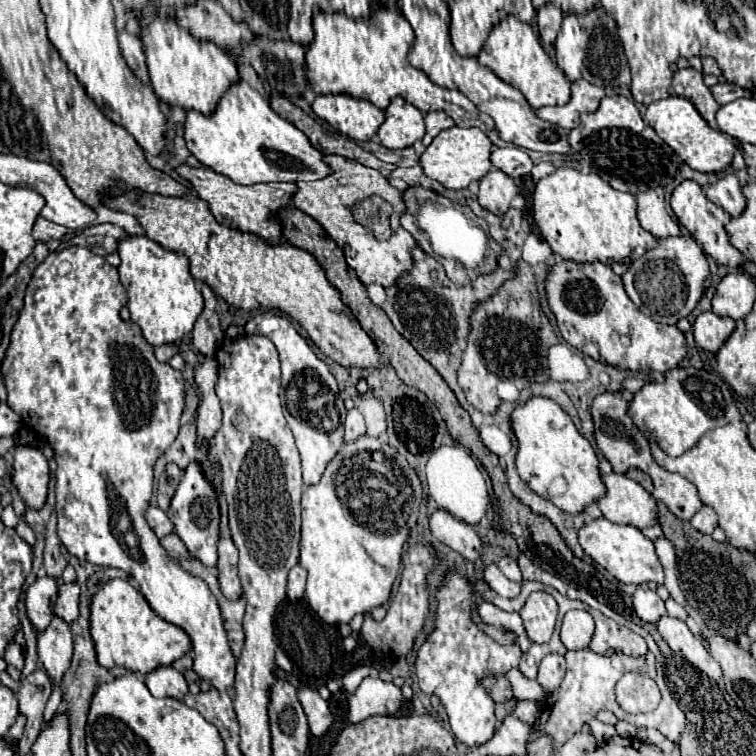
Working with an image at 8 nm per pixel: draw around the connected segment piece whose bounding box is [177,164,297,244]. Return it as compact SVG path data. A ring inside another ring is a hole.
M179 166L177 168L179 176L185 178L187 182L193 184L193 190L209 202L213 216L217 218L219 224L241 230L241 232L251 232L259 238L263 238L267 244L279 244L281 242L281 222L277 218L277 212L285 208L293 194L297 192L295 184L255 184L255 186L241 186L229 180L223 174L213 172L211 168L191 168L191 166Z

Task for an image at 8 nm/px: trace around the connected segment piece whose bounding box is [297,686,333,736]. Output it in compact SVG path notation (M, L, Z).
M304 686L299 689L299 702L307 714L309 720L309 728L313 736L321 736L329 730L333 718L331 718L331 710L327 706L327 702L319 696L317 690Z

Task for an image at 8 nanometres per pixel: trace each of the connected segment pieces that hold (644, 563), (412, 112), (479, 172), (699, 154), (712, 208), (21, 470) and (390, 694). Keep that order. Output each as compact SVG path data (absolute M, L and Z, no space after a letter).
M607 518L591 520L579 530L579 542L583 550L597 562L601 564L611 576L615 576L623 584L645 584L645 582L655 582L663 584L663 566L655 554L653 542L641 534L639 528L635 526L623 526L609 522Z
M395 96L385 108L385 122L379 126L379 138L385 148L399 150L421 140L425 134L423 112L407 100Z
M453 126L433 138L433 142L421 154L421 166L429 178L441 182L445 188L461 190L461 188L467 188L471 182L481 180L489 172L491 146L493 144L483 130Z
M669 96L669 98L653 102L651 106L647 106L645 120L657 132L657 136L661 136L661 140L665 140L665 144L669 144L677 152L677 156L685 164L689 164L695 172L717 174L717 172L723 172L727 166L731 166L733 154L737 150L733 140L709 128L703 116L687 98Z
M683 180L671 194L671 208L673 208L679 224L687 228L687 232L703 246L705 254L709 254L717 264L723 264L729 268L739 268L747 262L747 258L737 248L733 248L733 244L729 242L729 234L725 232L725 226L729 224L731 216L723 208L709 202L697 182Z
M17 446L13 452L13 484L27 508L41 510L47 500L49 464L39 448Z
M365 678L349 696L349 722L357 724L375 714L395 714L401 706L401 688L381 678Z

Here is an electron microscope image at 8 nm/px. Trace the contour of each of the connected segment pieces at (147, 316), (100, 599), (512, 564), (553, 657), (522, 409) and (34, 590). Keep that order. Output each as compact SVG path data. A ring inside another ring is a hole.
M127 236L117 246L121 256L119 278L129 296L131 320L139 324L149 344L161 346L189 336L197 316L203 312L203 296L189 272L189 260L179 252L161 248L147 236Z
M115 578L91 600L91 636L97 660L103 668L123 666L131 672L149 674L159 666L171 666L191 650L187 632L153 612L145 596L127 580Z
M505 556L505 558L501 558L501 562L499 562L497 566L499 566L499 570L501 570L509 580L515 580L515 582L519 582L519 580L521 580L519 566L517 566L517 562L515 562L513 558Z
M549 654L541 660L537 682L545 690L545 696L551 696L565 676L565 658L561 654Z
M531 398L525 406L517 406L511 414L513 432L519 440L517 452L517 470L521 478L531 486L531 490L539 496L549 496L549 500L569 514L581 514L587 504L597 502L605 496L605 484L599 472L599 458L585 440L573 420L563 412L563 408L549 398ZM565 478L567 488L559 494L549 494L549 486L557 480Z
M51 576L37 578L35 584L31 584L27 590L27 616L37 632L43 632L49 626L49 620L53 618L53 604L57 600L57 592L59 582Z

